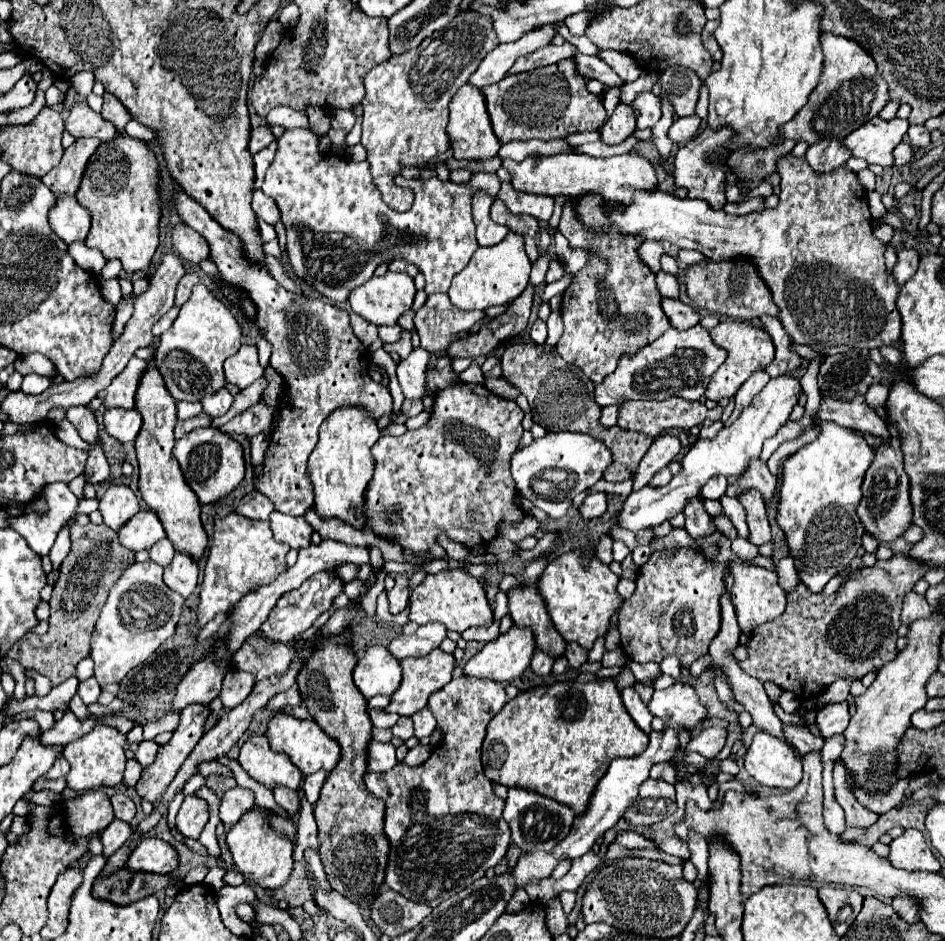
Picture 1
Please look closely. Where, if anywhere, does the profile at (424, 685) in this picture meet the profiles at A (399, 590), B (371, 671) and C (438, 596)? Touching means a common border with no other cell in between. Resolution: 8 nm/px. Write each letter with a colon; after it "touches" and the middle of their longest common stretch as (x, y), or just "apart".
A: apart
B: touches (400, 679)
C: apart

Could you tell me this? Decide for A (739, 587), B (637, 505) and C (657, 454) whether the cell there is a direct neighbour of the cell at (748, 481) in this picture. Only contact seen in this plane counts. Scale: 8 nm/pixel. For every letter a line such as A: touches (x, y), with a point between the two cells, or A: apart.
A: apart
B: touches (749, 461)
C: apart

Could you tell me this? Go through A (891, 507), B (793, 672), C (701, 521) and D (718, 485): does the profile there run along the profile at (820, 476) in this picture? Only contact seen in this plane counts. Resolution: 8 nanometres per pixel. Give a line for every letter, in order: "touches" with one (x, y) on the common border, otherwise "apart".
A: touches (862, 494)
B: touches (809, 589)
C: apart
D: apart

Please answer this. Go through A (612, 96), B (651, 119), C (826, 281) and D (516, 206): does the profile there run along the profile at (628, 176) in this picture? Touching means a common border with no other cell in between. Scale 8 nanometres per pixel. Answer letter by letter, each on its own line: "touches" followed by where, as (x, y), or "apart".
A: apart
B: apart
C: touches (636, 192)
D: touches (530, 193)

